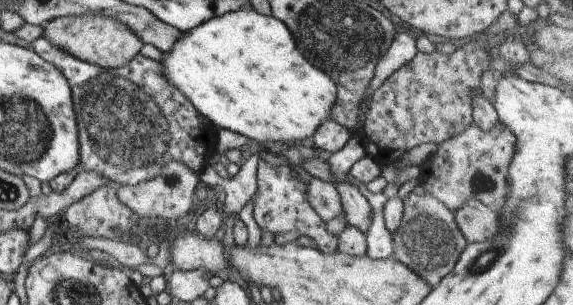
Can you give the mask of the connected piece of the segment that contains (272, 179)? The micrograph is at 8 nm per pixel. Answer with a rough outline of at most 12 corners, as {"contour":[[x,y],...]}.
{"contour":[[257,162],[252,216],[273,236],[289,230],[323,254],[337,238],[305,200],[289,165]]}

